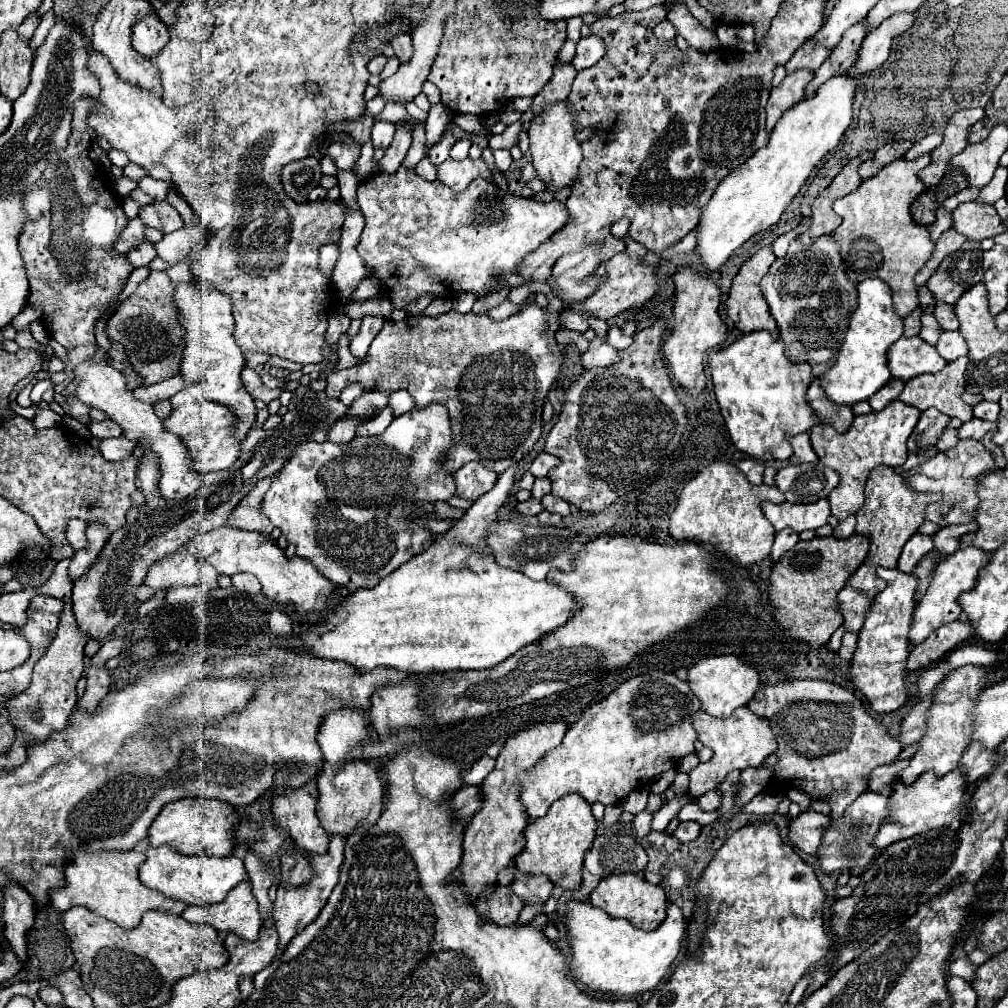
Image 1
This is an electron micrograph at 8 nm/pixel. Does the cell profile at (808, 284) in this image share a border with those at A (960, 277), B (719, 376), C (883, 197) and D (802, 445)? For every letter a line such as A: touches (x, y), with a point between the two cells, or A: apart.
A: apart
B: touches (795, 362)
C: touches (843, 260)
D: apart

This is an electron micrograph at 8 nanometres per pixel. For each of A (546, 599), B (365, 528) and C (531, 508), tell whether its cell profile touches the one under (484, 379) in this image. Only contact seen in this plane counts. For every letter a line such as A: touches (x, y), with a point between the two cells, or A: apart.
A: touches (508, 466)
B: touches (450, 429)
C: apart

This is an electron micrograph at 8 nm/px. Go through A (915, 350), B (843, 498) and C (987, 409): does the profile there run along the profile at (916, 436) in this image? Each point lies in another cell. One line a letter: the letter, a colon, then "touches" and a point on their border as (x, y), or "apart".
A: apart
B: touches (911, 431)
C: apart

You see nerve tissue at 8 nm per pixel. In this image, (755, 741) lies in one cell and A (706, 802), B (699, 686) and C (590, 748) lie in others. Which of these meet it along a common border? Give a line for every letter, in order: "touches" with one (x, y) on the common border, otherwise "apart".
A: touches (704, 793)
B: touches (727, 715)
C: touches (693, 725)

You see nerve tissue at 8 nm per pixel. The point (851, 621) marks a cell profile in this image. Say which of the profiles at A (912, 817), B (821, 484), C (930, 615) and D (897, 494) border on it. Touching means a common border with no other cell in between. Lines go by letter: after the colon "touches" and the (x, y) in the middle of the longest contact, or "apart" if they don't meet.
A: apart
B: apart
C: apart
D: touches (860, 590)

